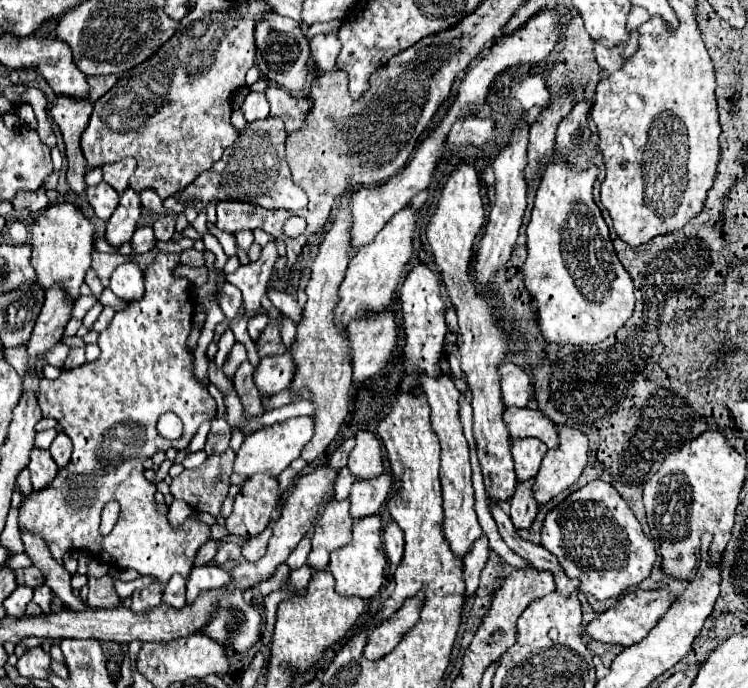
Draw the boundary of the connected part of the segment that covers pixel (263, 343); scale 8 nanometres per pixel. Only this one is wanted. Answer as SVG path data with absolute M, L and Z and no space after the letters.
M279 315L275 321L269 321L263 335L259 337L259 343L257 343L257 351L261 357L267 357L267 355L281 355L285 353L285 345L281 341L281 327L279 327L279 319L283 315Z

